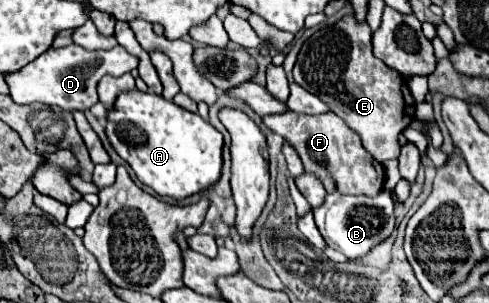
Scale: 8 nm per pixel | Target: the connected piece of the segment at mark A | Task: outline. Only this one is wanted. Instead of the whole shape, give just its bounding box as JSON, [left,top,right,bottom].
[106,89,222,199]

